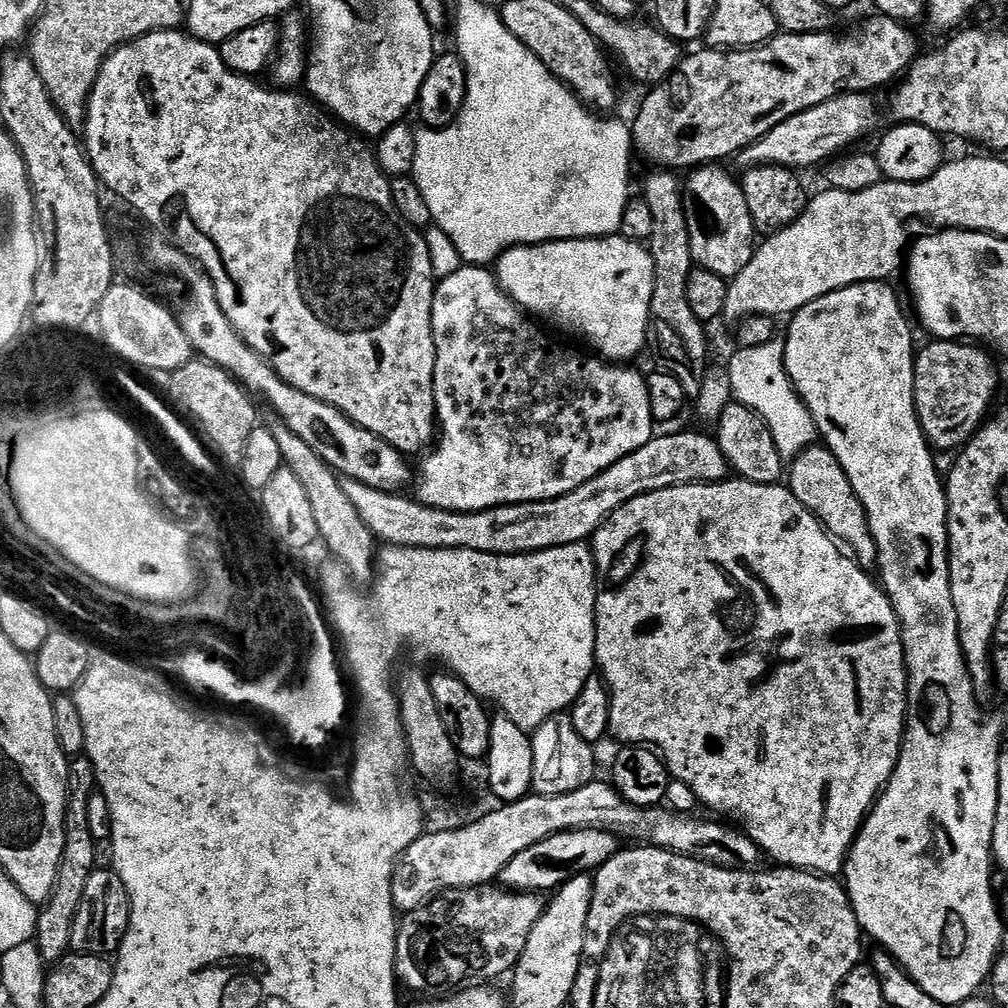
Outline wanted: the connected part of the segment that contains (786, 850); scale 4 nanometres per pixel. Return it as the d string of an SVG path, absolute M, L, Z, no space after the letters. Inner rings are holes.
M739 478L721 480L719 484L683 484L666 490L654 490L650 494L642 494L626 506L609 516L602 527L591 538L592 556L596 560L596 668L608 691L612 694L610 702L610 722L608 727L611 735L624 740L628 746L651 746L662 757L664 765L668 767L669 777L673 780L686 782L690 790L694 790L697 801L724 816L729 816L738 823L747 836L760 849L765 857L773 856L777 865L785 868L803 868L822 876L839 877L844 870L844 862L848 858L848 851L860 833L864 819L872 811L877 796L884 791L885 784L894 774L896 763L900 757L900 747L904 745L904 730L908 719L908 667L904 661L904 633L900 630L900 619L892 605L892 599L875 579L868 577L869 573L856 563L855 559L833 537L829 536L824 525L817 520L815 514L806 510L798 498L783 483L759 484Z

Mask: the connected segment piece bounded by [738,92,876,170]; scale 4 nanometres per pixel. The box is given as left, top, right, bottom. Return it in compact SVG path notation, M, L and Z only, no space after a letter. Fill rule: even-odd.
M842 92L818 106L810 106L810 110L786 118L786 122L774 126L774 130L739 153L741 169L747 170L758 164L780 164L784 168L801 170L831 161L840 154L835 152L858 143L875 126L876 104L872 99L867 92Z

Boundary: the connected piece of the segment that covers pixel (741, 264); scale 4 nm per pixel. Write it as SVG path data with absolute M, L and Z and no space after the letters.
M715 163L697 166L687 176L687 195L691 199L693 196L716 223L716 232L707 232L696 226L689 227L690 254L695 267L705 268L725 278L737 276L742 270L746 270L746 266L750 266L750 258L758 247L758 233L750 218L750 206L746 206L743 183L737 177L735 180L724 166L717 166Z

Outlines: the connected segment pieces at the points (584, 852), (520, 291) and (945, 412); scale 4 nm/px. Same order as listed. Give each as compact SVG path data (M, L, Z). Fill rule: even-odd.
M578 828L550 835L544 840L522 850L501 870L498 882L509 891L555 891L572 877L594 872L621 849L619 835L594 828Z
M617 234L590 240L553 240L547 244L510 248L495 261L494 275L505 294L519 308L541 321L549 320L560 328L573 328L581 332L603 359L632 362L640 351L645 351L650 302L654 294L654 258L641 241L626 240Z
M937 339L928 343L932 344L915 353L916 413L924 437L933 449L959 450L976 435L980 425L985 423L989 415L988 407L991 406L992 395L996 392L996 368L987 356L989 353L975 343Z

